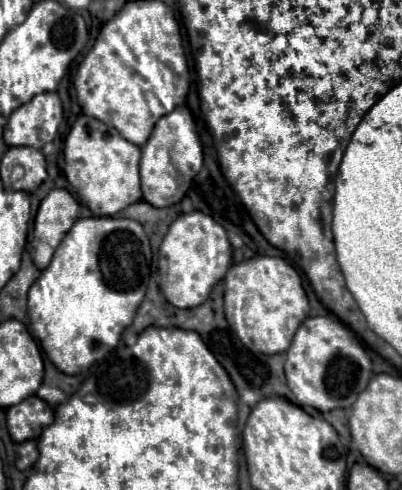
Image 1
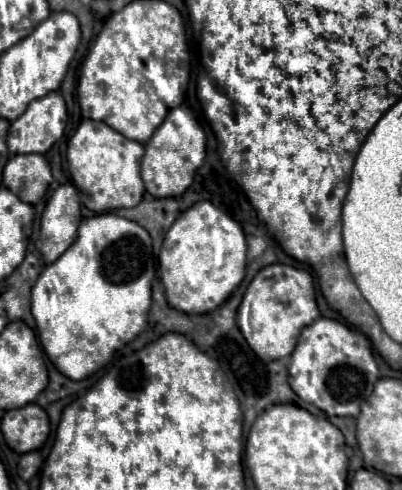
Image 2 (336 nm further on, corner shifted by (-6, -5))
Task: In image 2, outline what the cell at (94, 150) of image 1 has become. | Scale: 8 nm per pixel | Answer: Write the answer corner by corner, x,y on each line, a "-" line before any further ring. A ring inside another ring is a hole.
86,119
68,141
68,171
72,183
78,187
84,207
96,213
106,213
120,207
136,207
144,195
144,183
140,177
140,163
144,145
130,141
102,121

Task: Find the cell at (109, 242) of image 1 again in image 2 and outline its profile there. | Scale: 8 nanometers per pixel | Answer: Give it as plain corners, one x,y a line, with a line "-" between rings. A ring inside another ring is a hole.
114,213
94,215
80,223
78,239
66,249
64,255
60,255
40,273
32,289
32,315
38,339
48,359
62,375
74,381
94,375
112,359
118,349
146,329
154,271
152,239
138,223

